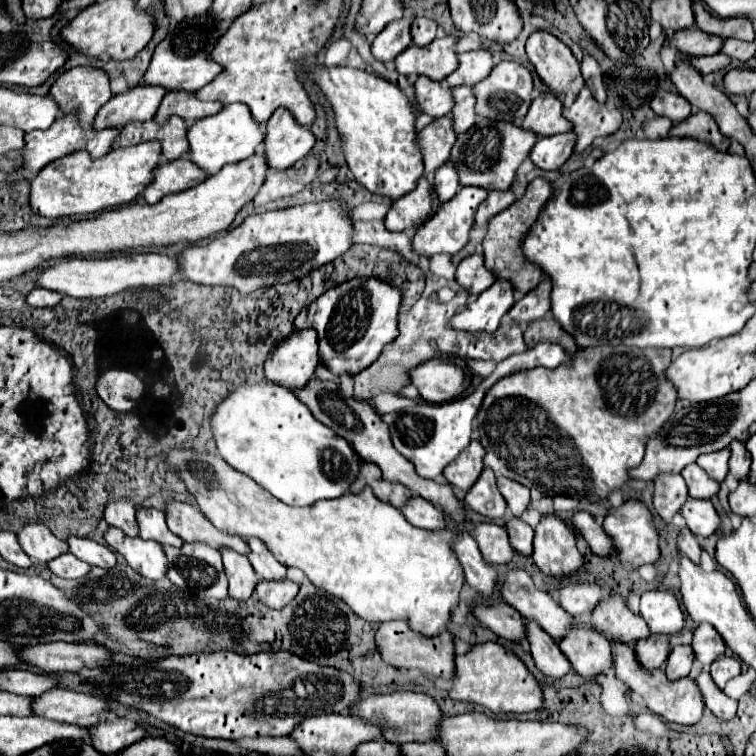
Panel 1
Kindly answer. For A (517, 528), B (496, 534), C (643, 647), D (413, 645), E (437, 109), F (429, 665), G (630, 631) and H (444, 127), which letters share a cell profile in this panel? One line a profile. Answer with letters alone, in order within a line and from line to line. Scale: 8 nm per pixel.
A
B
C
D F
E
G
H

